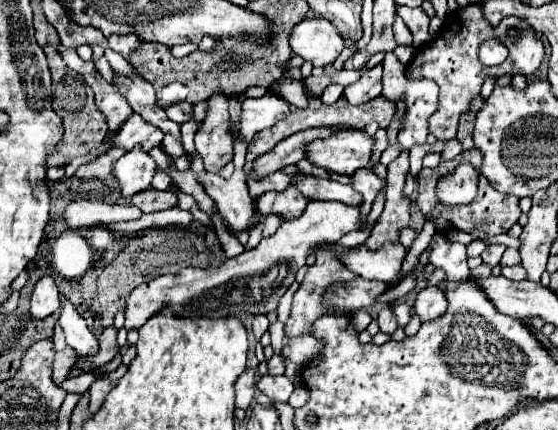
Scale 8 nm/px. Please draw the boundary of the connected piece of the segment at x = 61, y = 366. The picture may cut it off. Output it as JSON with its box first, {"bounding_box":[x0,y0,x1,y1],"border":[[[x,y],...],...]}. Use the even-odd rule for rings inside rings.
{"bounding_box":[52,325,76,385],"border":[[[56,325],[56,329],[54,329],[54,351],[56,351],[56,355],[54,355],[54,365],[52,365],[52,381],[56,381],[60,385],[68,379],[68,373],[76,359],[76,351],[66,345],[64,331],[60,329],[60,325]]]}

